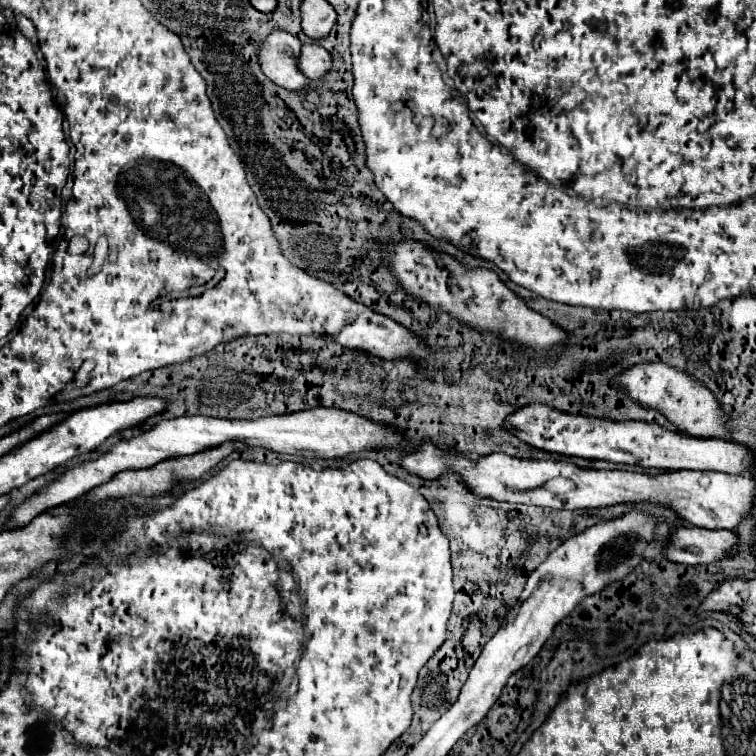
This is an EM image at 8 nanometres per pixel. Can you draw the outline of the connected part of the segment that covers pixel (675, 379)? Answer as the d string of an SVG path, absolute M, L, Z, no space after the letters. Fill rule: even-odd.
M648 363L648 365L636 365L620 375L620 383L624 385L626 393L662 415L670 419L680 431L692 435L692 437L726 437L726 425L724 425L724 411L720 409L714 395L696 379L690 375L676 371L674 367L668 367L664 363Z

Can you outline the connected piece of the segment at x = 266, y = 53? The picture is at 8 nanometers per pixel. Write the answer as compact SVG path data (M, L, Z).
M272 31L258 45L258 61L262 73L284 89L302 89L308 79L296 67L300 47L302 43L294 35L286 31Z

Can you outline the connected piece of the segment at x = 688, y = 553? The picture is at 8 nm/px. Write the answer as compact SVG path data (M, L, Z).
M680 527L676 529L666 543L664 557L674 563L700 565L726 559L730 549L736 547L736 533L718 529L700 529L700 527Z

